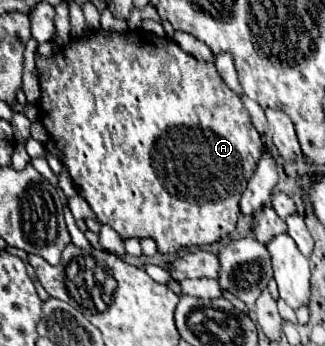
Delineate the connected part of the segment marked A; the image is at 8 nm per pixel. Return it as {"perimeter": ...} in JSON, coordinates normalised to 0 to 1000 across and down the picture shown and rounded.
{"perimeter":[[[286,84],[255,113],[225,113],[212,130],[200,130],[188,147],[163,153],[157,165],[114,159],[114,217],[120,217],[120,246],[126,246],[126,280],[120,280],[120,350],[151,384],[151,396],[169,408],[182,436],[194,442],[194,477],[206,483],[225,540],[237,558],[274,587],[286,616],[311,645],[342,650],[372,691],[391,685],[471,685],[483,697],[483,714],[495,731],[538,731],[557,714],[606,714],[631,702],[662,702],[680,697],[686,685],[711,679],[729,650],[735,627],[735,575],[742,558],[754,552],[778,494],[785,471],[797,465],[797,436],[803,436],[803,390],[778,367],[766,327],[754,321],[735,275],[723,275],[674,223],[668,199],[655,182],[606,176],[594,159],[569,153],[532,113],[514,107],[483,107],[465,101],[440,84],[415,90],[385,90],[385,95],[317,95],[311,84]]]}

